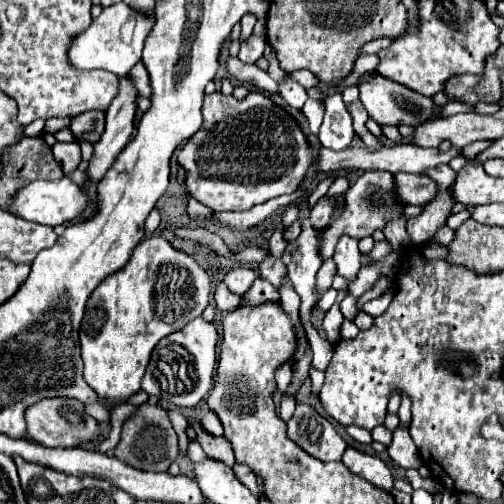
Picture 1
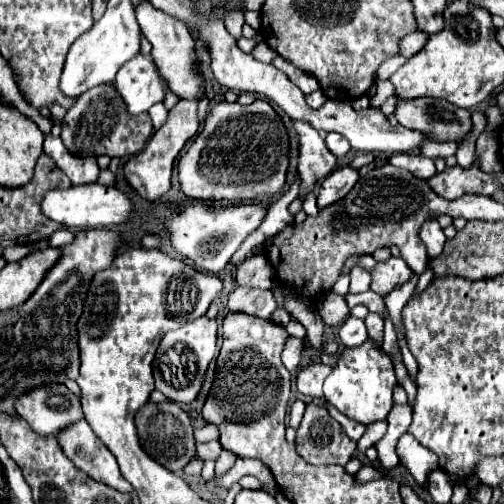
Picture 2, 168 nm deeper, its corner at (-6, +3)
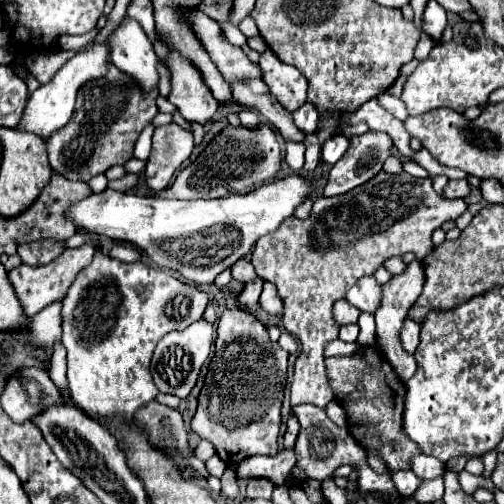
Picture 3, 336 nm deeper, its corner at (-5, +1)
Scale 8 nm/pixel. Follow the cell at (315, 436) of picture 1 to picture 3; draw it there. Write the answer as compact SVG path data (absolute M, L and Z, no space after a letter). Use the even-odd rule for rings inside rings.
M297 405L297 407L293 407L293 413L295 413L295 417L297 417L299 425L301 425L297 445L295 445L297 467L301 467L307 473L307 477L323 481L323 479L329 479L331 473L339 465L351 465L359 473L361 493L379 493L379 495L387 495L387 497L399 501L399 491L397 491L391 475L375 473L367 463L367 453L363 453L363 449L359 449L359 445L355 445L355 441L351 441L351 435L347 433L347 429L337 427L325 415L323 409L319 409L315 405Z

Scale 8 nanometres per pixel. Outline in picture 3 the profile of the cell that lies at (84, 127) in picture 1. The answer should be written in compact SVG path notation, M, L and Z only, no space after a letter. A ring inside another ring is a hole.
M107 63L107 73L87 81L77 93L77 105L71 121L47 141L49 163L55 173L69 181L89 181L113 165L123 165L133 157L133 147L145 125L159 113L155 91L145 93L135 79Z

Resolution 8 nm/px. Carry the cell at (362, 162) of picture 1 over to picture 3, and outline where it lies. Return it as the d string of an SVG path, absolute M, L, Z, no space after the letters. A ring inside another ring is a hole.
M261 79L235 81L231 85L231 91L239 105L259 111L271 125L275 125L285 141L305 141L305 135L299 133L299 129L295 129L295 123L291 123L291 113L283 109L279 101L275 101L275 97L271 97L271 91L267 89L267 85L263 85Z

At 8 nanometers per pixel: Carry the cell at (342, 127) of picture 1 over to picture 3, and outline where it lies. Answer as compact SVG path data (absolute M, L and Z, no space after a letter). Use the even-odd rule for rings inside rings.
M343 135L331 137L323 145L323 161L327 165L335 165L343 157L343 153L347 151L347 147L349 147L349 139L347 137L343 137Z

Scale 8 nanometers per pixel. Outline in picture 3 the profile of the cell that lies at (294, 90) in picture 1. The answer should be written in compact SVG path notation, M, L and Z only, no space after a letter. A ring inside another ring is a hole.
M303 105L293 113L293 121L295 125L303 131L303 133L313 133L317 129L317 109L313 105Z

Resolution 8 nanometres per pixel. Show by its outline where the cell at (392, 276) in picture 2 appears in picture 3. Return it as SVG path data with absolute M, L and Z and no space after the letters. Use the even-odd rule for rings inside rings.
M415 259L413 263L409 263L409 267L401 273L395 275L389 283L383 285L383 305L379 307L379 313L375 313L375 321L377 321L377 343L381 345L381 349L385 351L387 359L391 361L391 365L395 365L395 371L399 373L399 377L403 377L403 381L407 381L415 369L417 369L417 361L411 353L407 353L401 345L401 329L403 329L403 321L409 313L409 309L415 305L421 289L425 283L425 273L423 273L423 265Z

